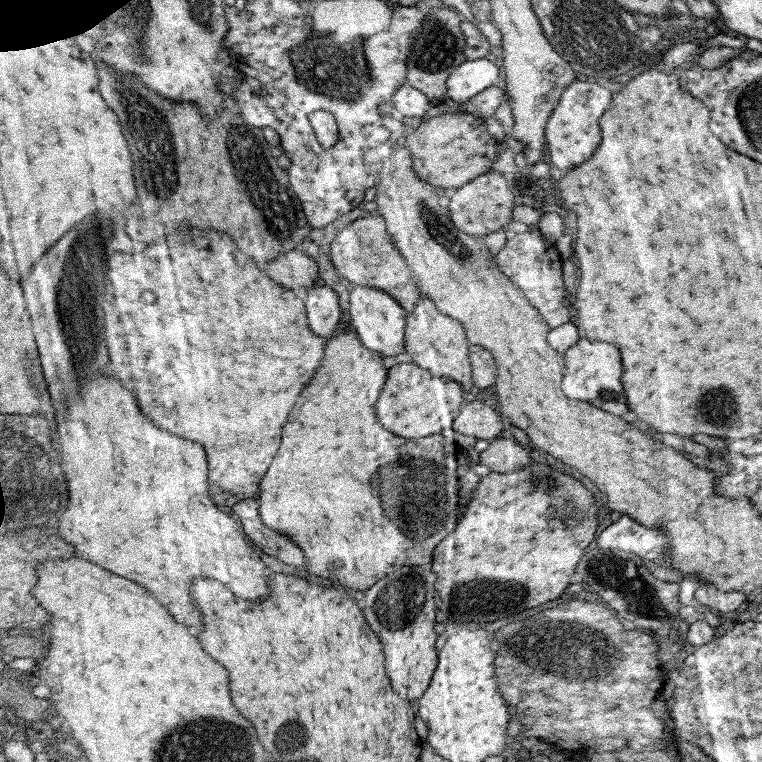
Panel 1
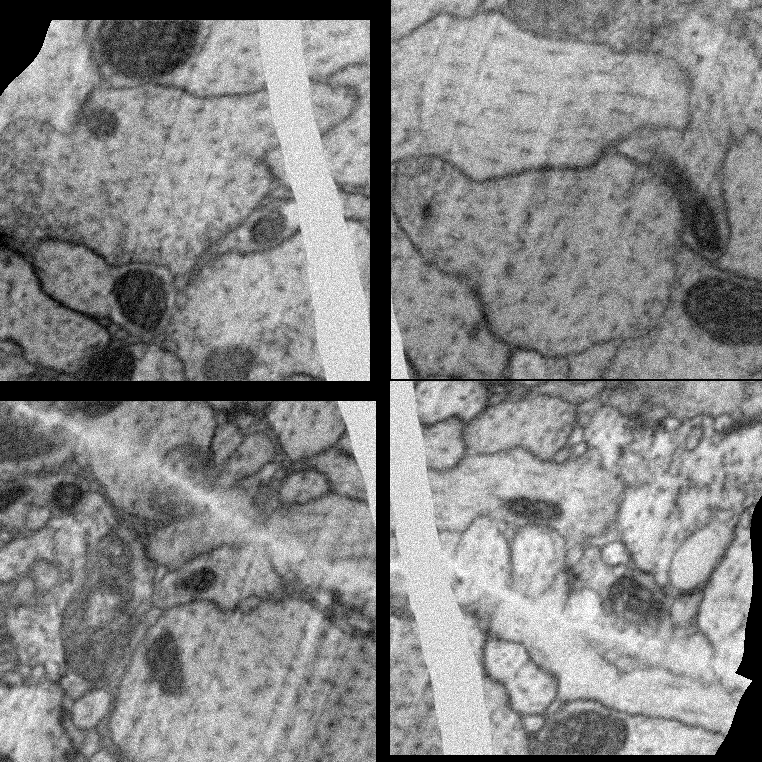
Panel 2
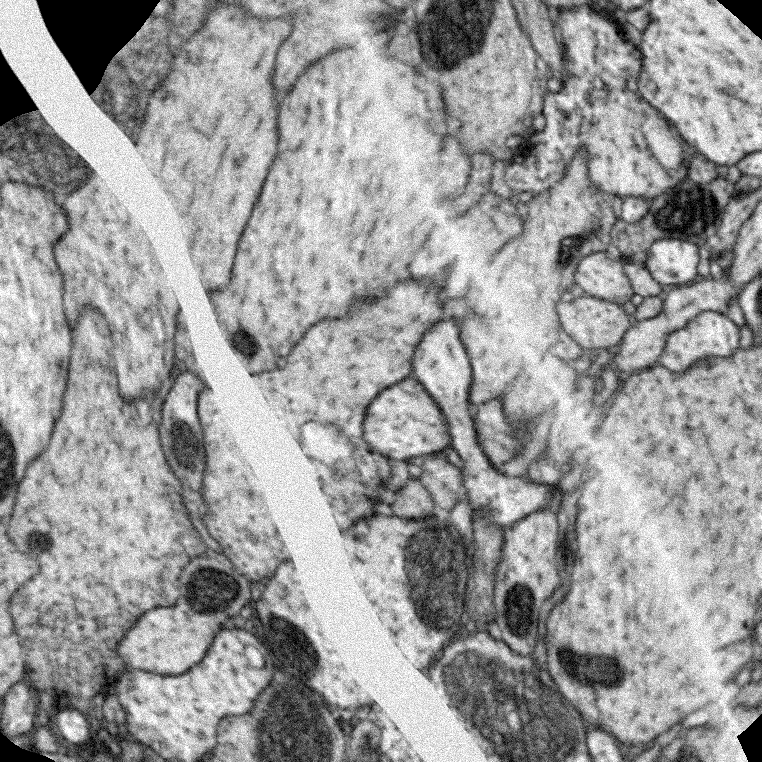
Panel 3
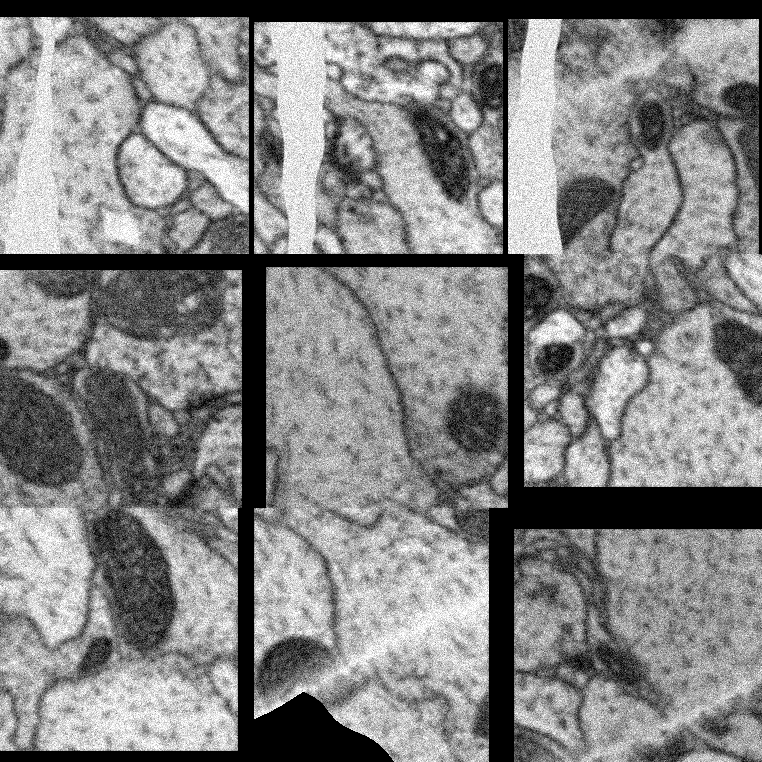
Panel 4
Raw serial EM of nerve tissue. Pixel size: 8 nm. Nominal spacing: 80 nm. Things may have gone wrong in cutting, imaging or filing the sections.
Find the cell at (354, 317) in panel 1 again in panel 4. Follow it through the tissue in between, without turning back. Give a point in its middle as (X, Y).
(553, 706)

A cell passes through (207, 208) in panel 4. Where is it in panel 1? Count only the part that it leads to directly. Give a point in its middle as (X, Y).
(478, 419)

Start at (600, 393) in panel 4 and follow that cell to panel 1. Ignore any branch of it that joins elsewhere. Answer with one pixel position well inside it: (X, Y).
(575, 132)

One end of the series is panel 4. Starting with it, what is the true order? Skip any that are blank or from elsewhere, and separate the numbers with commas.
4, 3, 2, 1

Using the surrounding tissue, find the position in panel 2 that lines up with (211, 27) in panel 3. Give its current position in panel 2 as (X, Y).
(682, 66)

